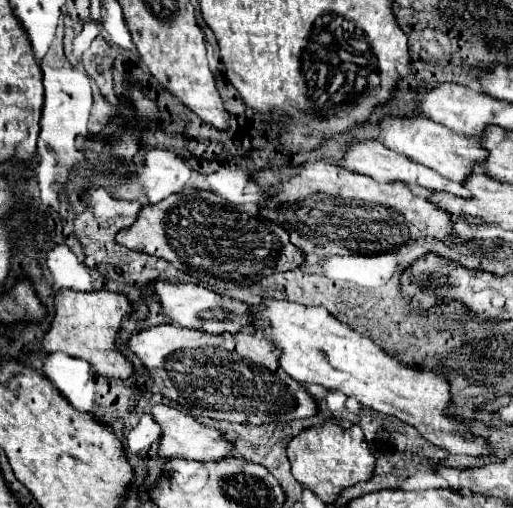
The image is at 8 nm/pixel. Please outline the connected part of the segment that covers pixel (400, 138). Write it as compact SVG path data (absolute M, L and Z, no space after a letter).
M386 115L380 119L380 139L388 149L394 149L406 157L412 157L412 161L418 161L420 165L426 165L440 173L442 177L462 183L470 173L474 173L474 163L486 159L486 151L474 137L462 137L434 121L430 121L424 115L408 115L408 117L394 117Z

